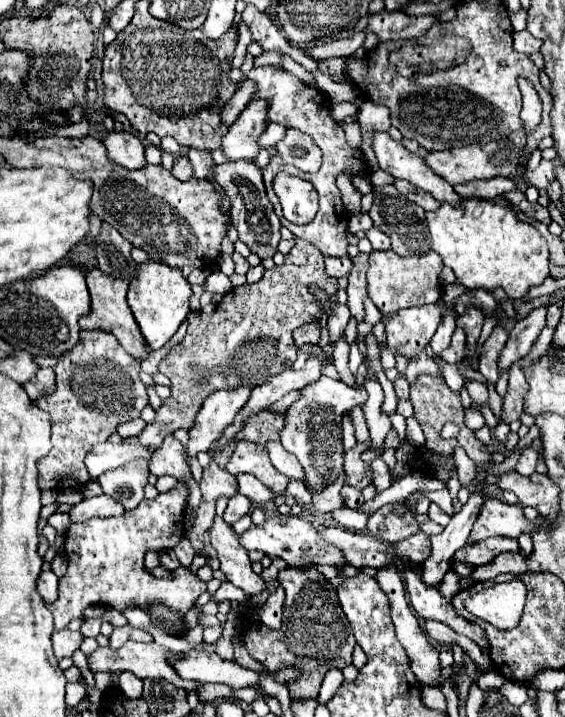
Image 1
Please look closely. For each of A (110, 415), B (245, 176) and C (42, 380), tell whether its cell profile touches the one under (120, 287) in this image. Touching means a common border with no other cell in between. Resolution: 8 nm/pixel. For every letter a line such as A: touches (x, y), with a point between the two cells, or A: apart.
A: touches (115, 340)
B: apart
C: apart

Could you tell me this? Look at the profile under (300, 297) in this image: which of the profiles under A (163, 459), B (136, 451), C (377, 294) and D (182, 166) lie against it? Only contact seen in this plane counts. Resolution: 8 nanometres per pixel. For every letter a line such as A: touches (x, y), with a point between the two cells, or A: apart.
A: touches (164, 438)
B: touches (141, 444)
C: apart
D: apart

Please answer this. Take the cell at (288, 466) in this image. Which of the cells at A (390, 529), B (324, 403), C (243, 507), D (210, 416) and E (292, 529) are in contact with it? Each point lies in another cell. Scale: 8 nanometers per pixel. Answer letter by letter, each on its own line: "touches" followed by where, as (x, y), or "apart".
A: apart
B: touches (295, 456)
C: apart
D: apart
E: apart

